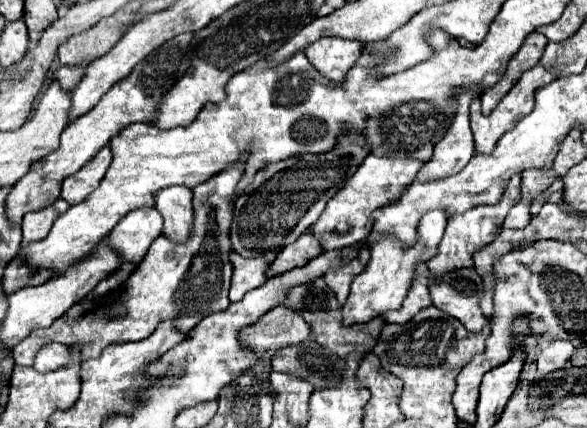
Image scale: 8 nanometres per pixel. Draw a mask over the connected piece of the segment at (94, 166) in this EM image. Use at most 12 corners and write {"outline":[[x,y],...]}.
{"outline":[[104,146],[62,184],[62,198],[76,204],[98,188],[112,152]]}

